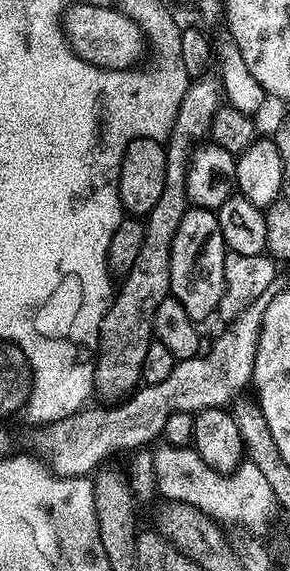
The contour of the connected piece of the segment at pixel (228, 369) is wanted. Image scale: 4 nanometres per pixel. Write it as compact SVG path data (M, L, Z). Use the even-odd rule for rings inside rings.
M267 297L257 299L249 307L245 307L245 311L241 311L241 315L230 318L228 325L231 326L229 326L228 329L225 330L224 333L212 343L211 350L209 350L208 353L206 350L206 352L200 356L190 357L184 361L176 361L172 371L162 381L162 383L143 385L142 387L136 389L135 392L132 393L130 397L126 398L126 400L124 400L122 403L114 404L112 407L103 407L107 409L91 409L92 407L84 407L80 409L79 412L69 415L65 419L51 422L50 425L46 426L44 433L47 434L45 434L44 437L39 441L39 450L37 450L38 456L42 458L44 462L46 462L51 472L56 475L63 474L68 477L83 477L86 475L91 475L100 468L100 465L103 463L101 461L108 455L108 453L113 452L114 449L131 449L130 451L137 451L142 447L147 447L147 444L149 444L154 437L158 438L160 434L162 434L163 428L165 427L165 419L169 419L169 415L173 415L174 413L190 413L194 415L203 409L218 409L230 406L234 400L246 390L244 389L246 385L248 388L248 385L252 382L251 377L253 375L253 367L255 366L255 356L257 355L257 343L259 342L259 336L261 335L261 323L263 322L263 313L267 310L267 303Z

